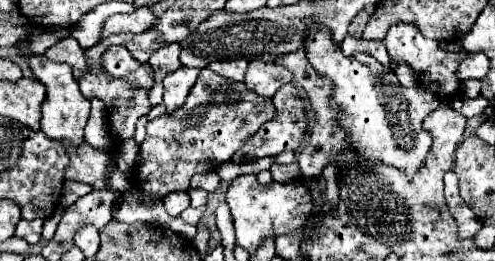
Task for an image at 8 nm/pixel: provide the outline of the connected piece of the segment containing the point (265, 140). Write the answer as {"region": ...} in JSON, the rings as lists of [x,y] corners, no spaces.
{"region":[[[287,83],[283,85],[277,95],[273,97],[273,103],[277,107],[277,115],[265,123],[265,127],[261,127],[261,131],[257,131],[257,135],[251,135],[237,151],[237,155],[233,155],[233,161],[235,163],[249,163],[249,161],[255,161],[255,159],[261,159],[261,157],[273,157],[273,155],[279,155],[283,151],[295,151],[301,141],[303,141],[303,135],[307,131],[307,119],[305,119],[305,105],[295,89],[293,83]]]}

